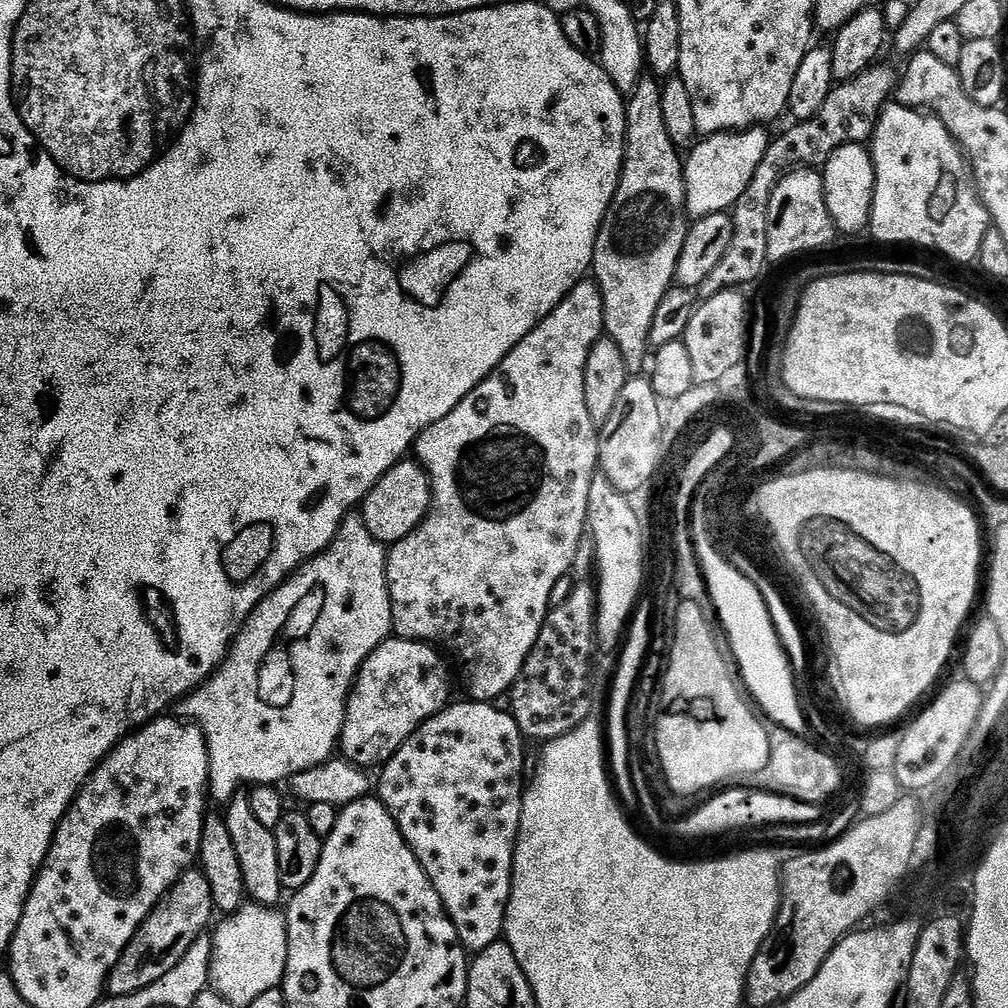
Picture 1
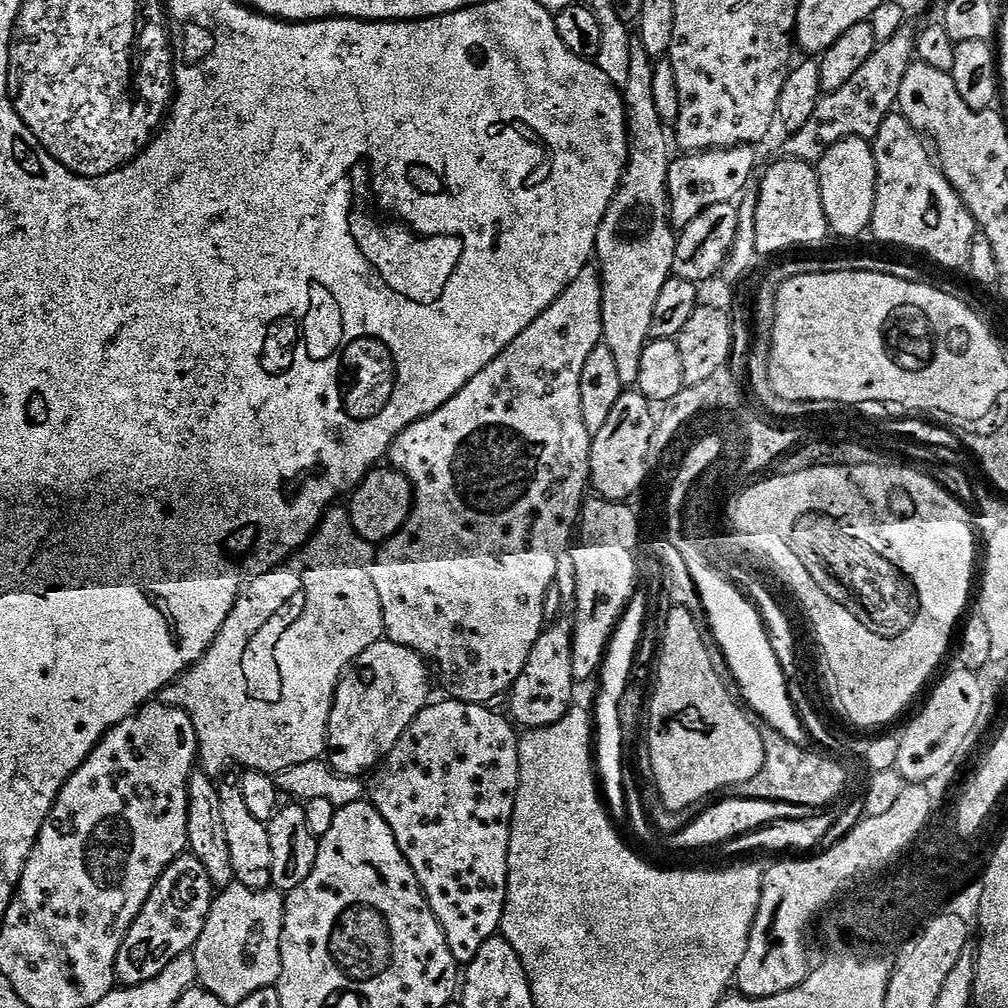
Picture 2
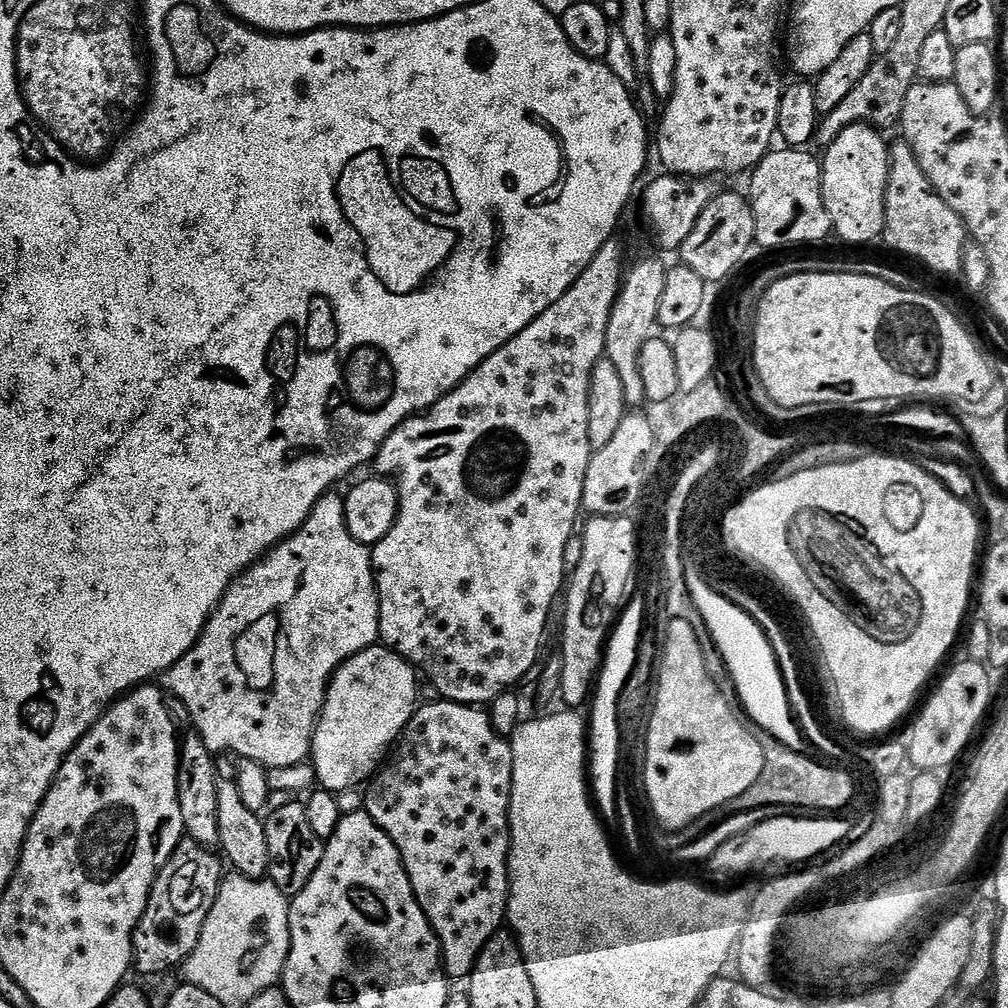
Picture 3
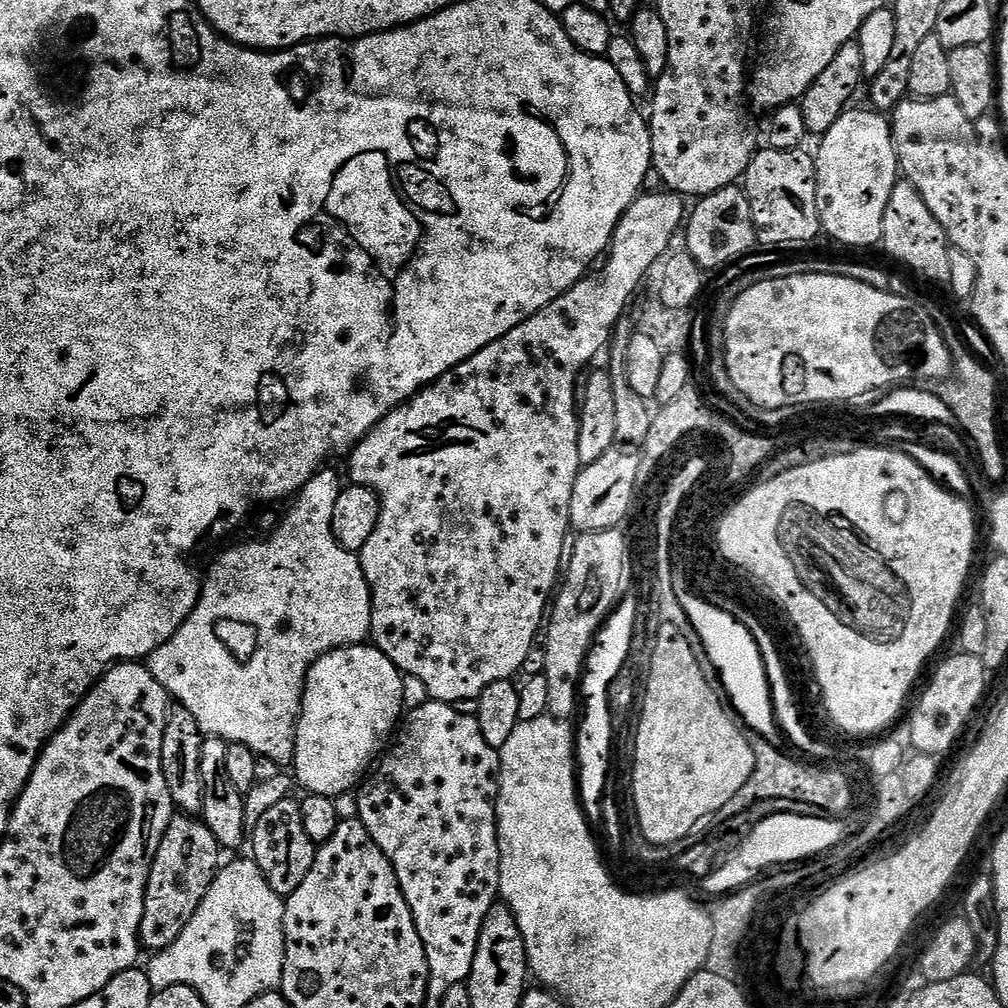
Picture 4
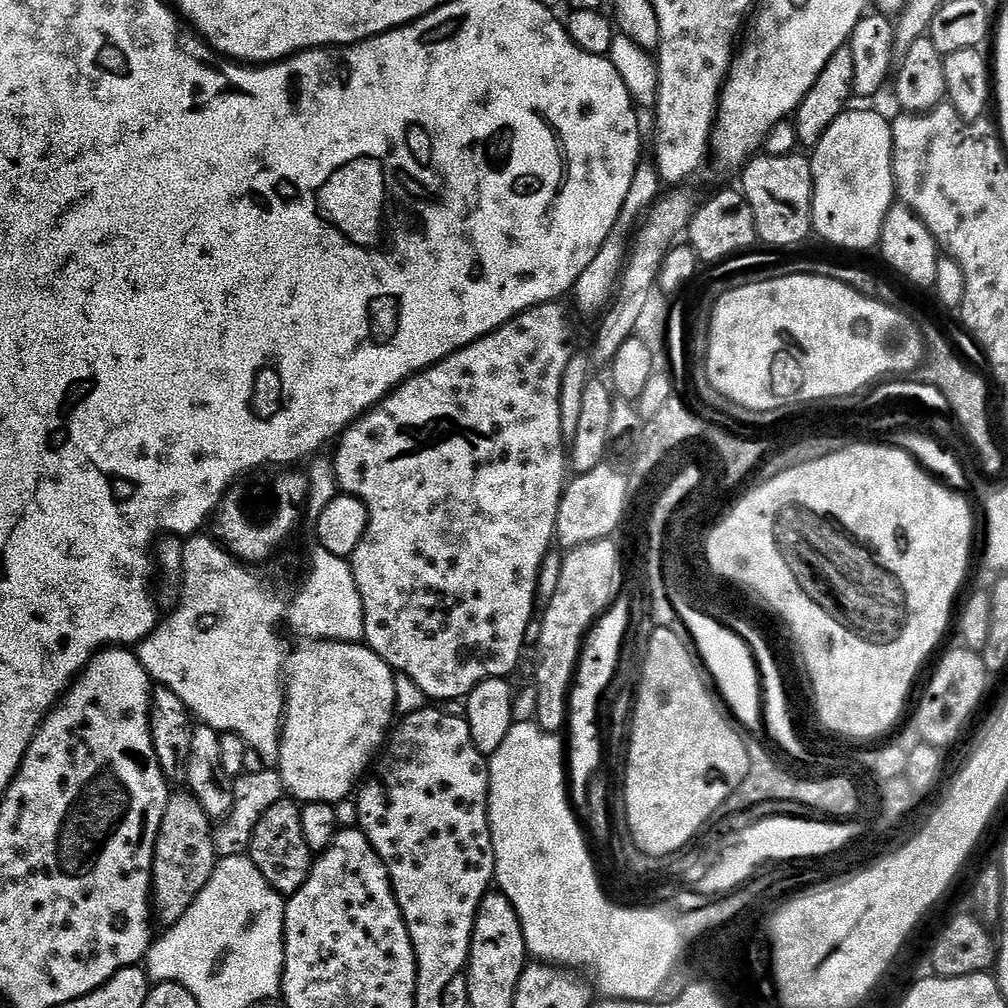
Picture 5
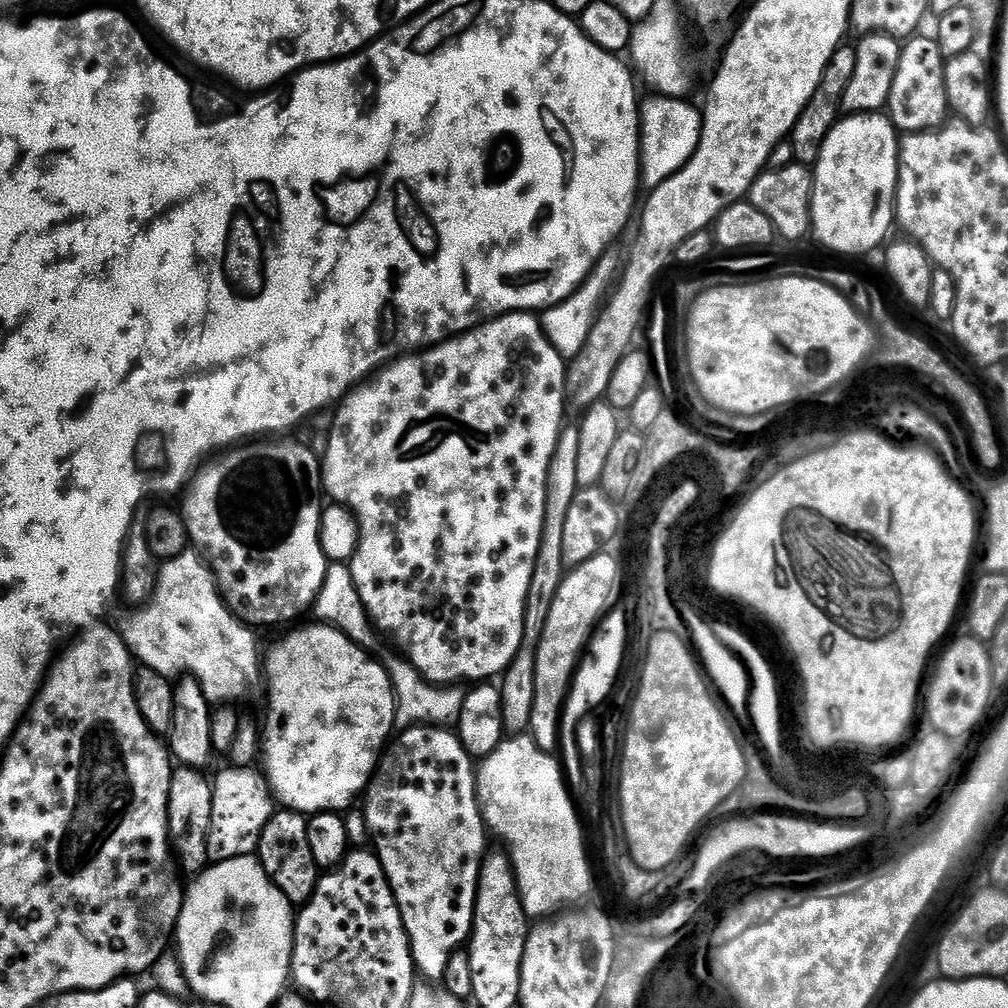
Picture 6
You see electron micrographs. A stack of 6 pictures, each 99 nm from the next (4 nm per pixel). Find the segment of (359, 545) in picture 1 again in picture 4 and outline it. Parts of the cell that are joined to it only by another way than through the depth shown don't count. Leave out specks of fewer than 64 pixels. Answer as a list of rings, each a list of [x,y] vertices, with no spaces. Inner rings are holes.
[[[317,474],[300,489],[295,497],[292,509],[284,516],[284,524],[276,528],[276,533],[269,540],[261,544],[240,544],[237,548],[228,548],[202,576],[200,597],[194,606],[194,610],[186,618],[186,622],[172,637],[162,646],[158,646],[146,658],[146,666],[154,674],[157,682],[168,691],[169,697],[179,707],[190,710],[194,718],[198,718],[198,726],[205,737],[217,736],[227,740],[229,744],[241,744],[246,746],[257,756],[274,758],[281,766],[291,765],[292,755],[296,753],[296,719],[300,717],[300,704],[304,700],[304,683],[308,681],[308,672],[312,669],[312,663],[326,652],[332,652],[335,648],[347,648],[350,643],[348,637],[348,616],[371,617],[372,591],[368,589],[368,583],[364,577],[364,571],[360,565],[357,553],[347,552],[334,538],[332,523],[334,522],[334,502],[338,502],[338,494],[342,491],[341,485],[331,484],[324,474]],[[272,616],[280,616],[280,632],[272,629]]]

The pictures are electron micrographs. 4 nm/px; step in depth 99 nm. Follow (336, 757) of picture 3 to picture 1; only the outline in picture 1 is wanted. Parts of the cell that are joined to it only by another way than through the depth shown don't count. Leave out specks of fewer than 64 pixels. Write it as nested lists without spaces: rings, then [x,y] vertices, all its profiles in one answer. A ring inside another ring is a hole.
[[[384,638],[365,660],[363,657],[356,681],[352,683],[340,731],[338,748],[343,759],[365,770],[372,770],[375,764],[383,766],[430,716],[437,716],[448,707],[453,699],[448,664],[428,642],[420,662],[420,650],[424,643],[423,640]]]

